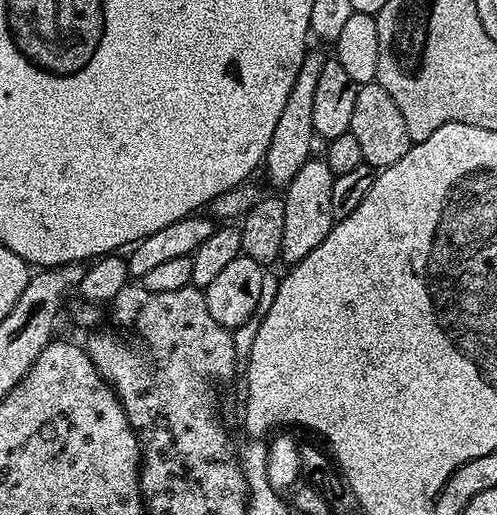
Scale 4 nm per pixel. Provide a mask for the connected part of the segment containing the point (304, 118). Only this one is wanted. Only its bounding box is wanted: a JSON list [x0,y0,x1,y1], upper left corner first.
[263,50,326,189]

